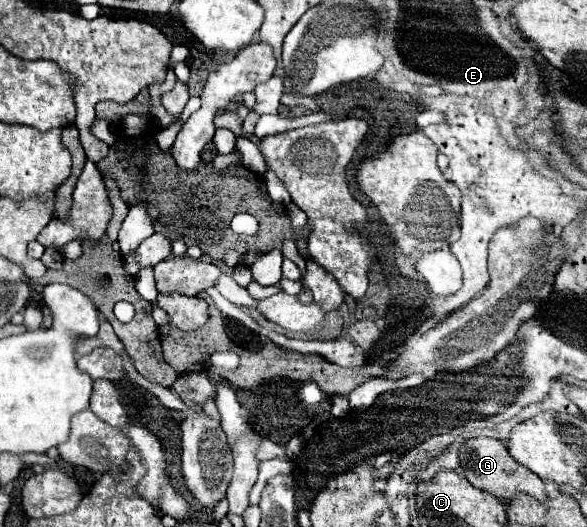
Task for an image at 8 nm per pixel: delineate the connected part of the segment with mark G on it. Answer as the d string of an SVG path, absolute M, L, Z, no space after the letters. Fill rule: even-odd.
M477 436L477 438L469 438L461 444L459 448L459 460L461 460L461 468L465 478L481 490L491 492L493 496L501 498L503 502L507 502L511 496L515 496L517 492L527 492L529 496L537 498L537 500L545 500L545 488L539 476L535 476L535 472L529 472L529 468L525 468L523 464L515 462L509 454L509 450L505 448L505 444L501 440L495 438L487 438L487 436Z

